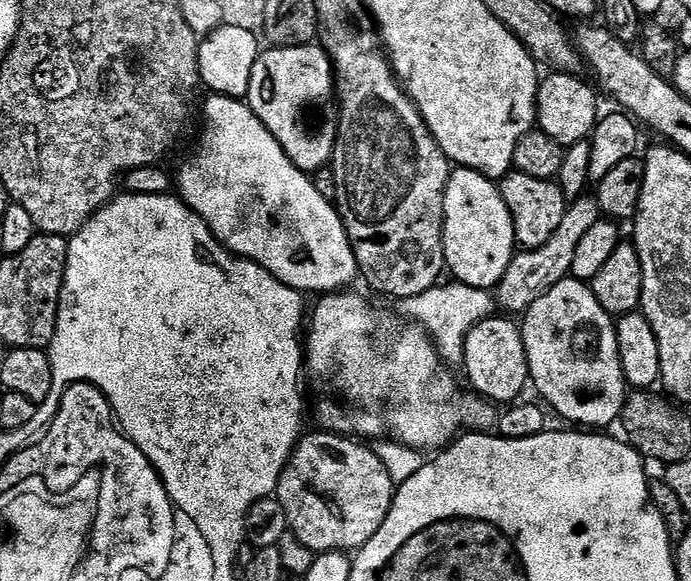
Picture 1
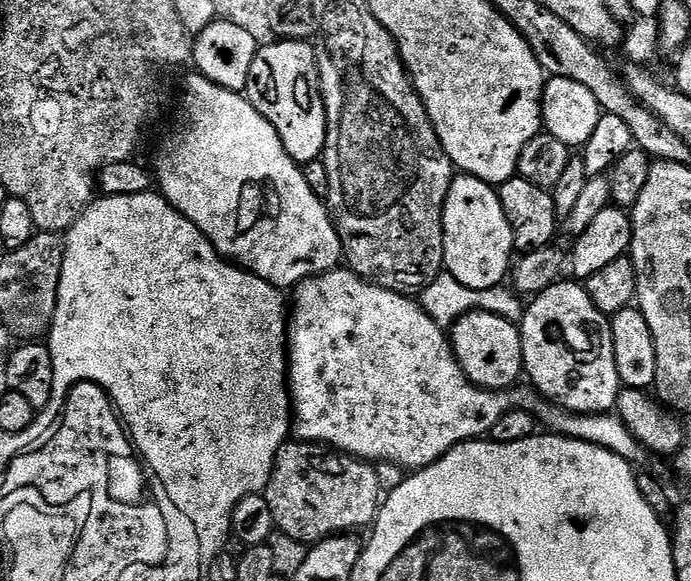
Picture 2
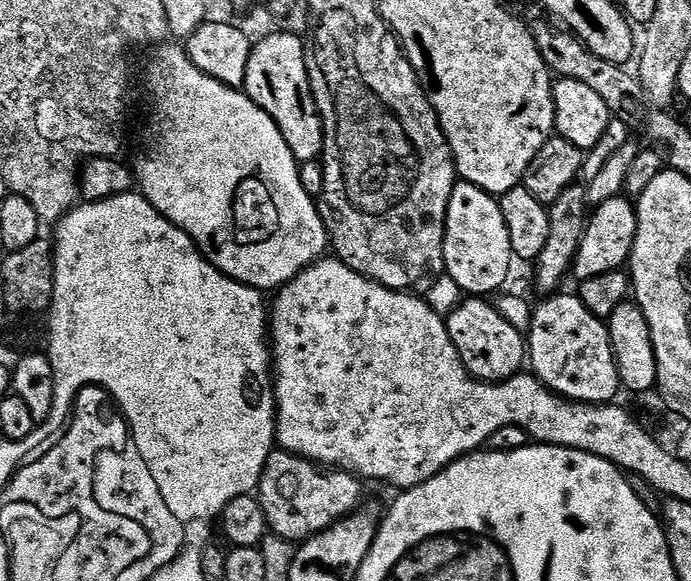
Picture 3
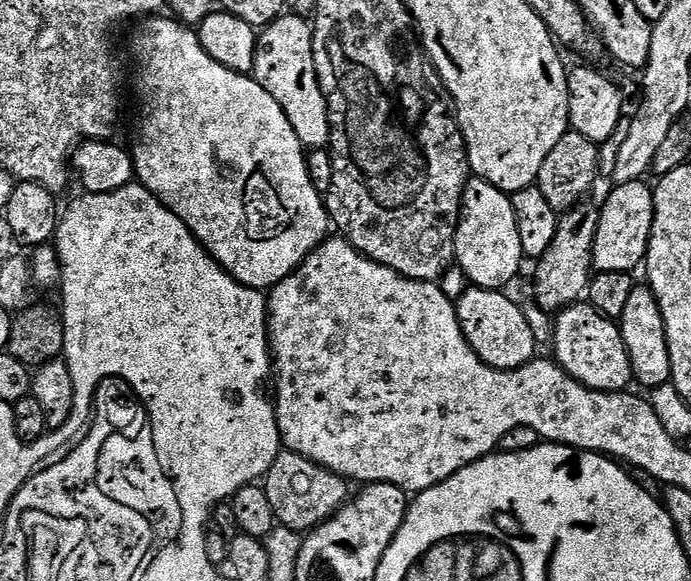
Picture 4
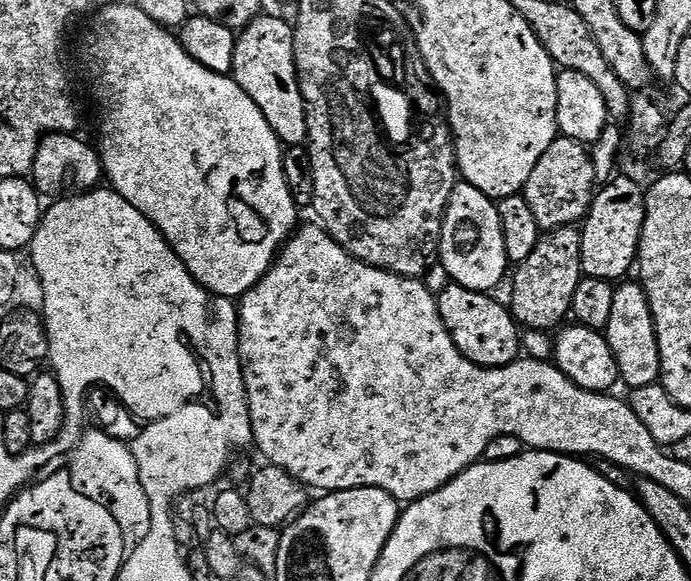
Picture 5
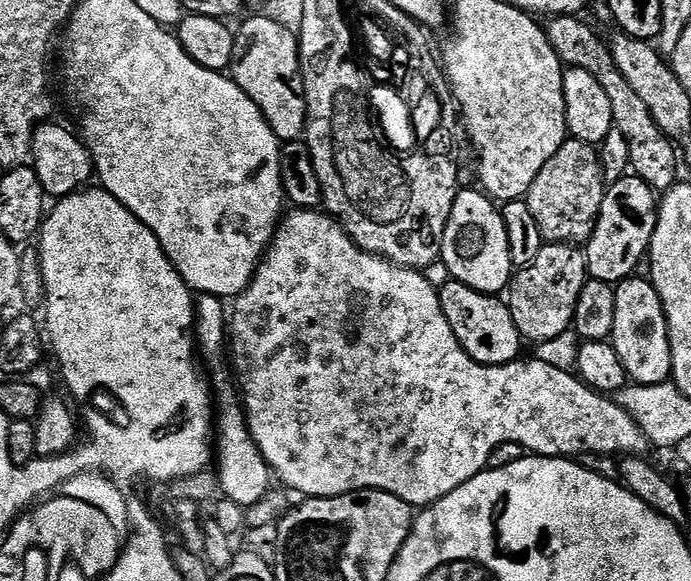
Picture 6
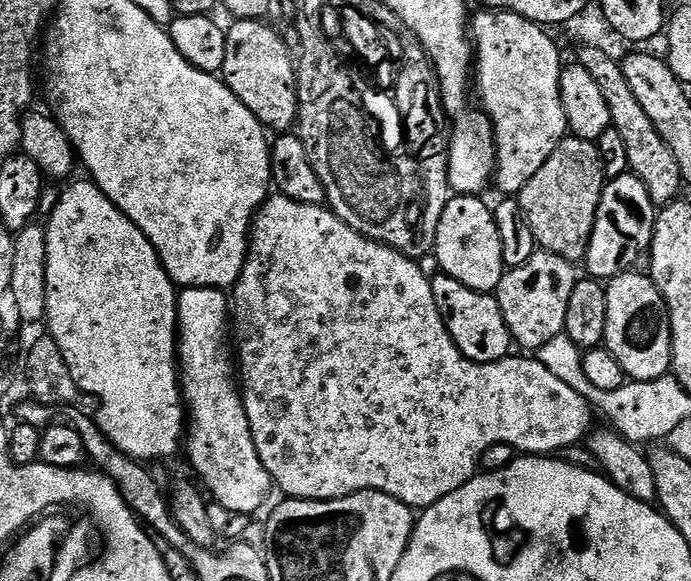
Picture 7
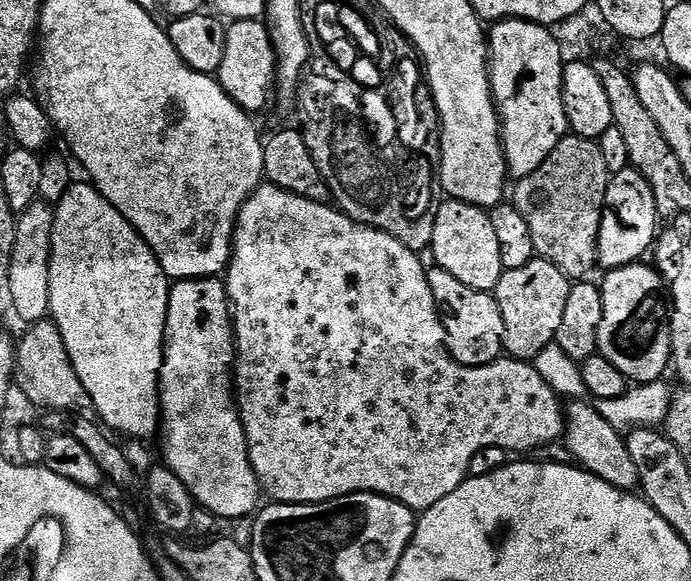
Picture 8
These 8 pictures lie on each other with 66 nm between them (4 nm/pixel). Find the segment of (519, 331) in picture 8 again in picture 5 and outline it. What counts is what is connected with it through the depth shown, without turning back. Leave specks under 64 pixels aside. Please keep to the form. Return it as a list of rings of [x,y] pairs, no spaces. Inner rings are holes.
[[[575,227],[543,233],[534,253],[513,273],[512,304],[513,319],[533,332],[548,332],[571,313],[574,292],[584,278],[581,266],[580,232]]]

